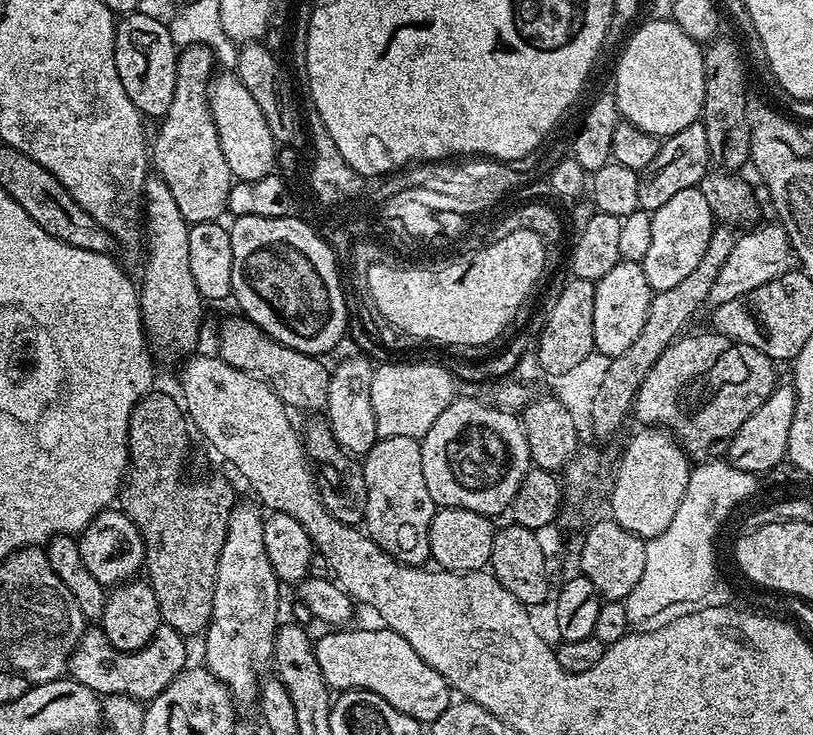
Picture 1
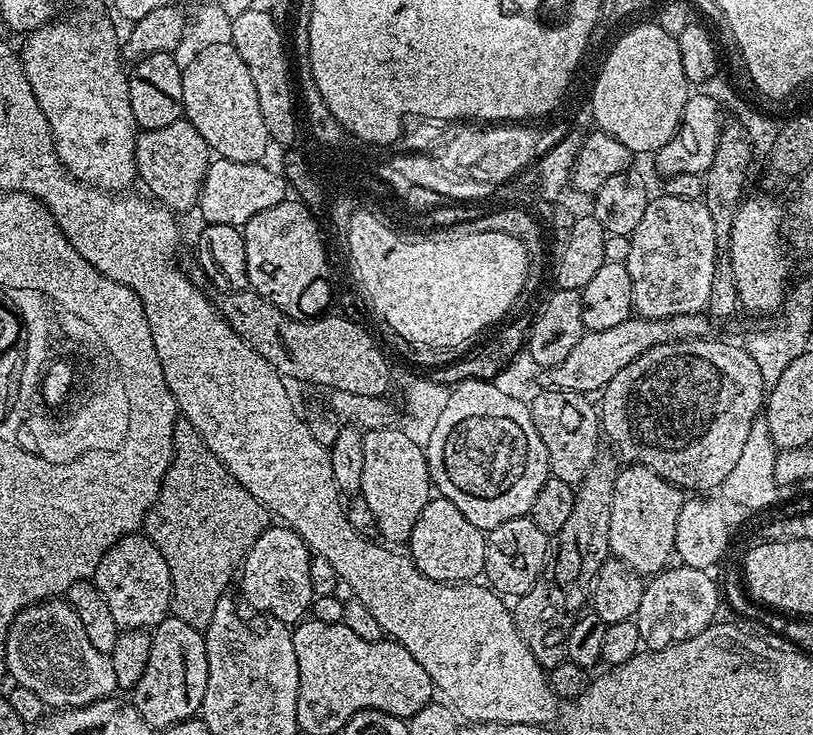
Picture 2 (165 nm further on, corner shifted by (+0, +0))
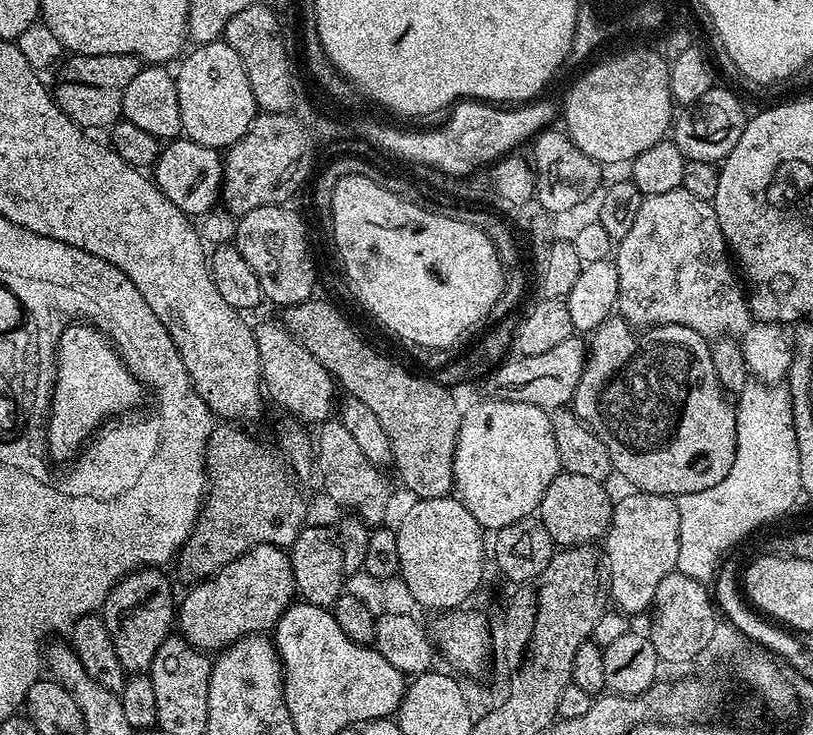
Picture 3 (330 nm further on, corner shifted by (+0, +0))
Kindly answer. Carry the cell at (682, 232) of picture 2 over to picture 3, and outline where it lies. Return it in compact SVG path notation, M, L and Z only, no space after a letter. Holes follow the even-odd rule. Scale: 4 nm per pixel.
M684 187L666 194L645 196L638 210L638 218L634 218L633 228L628 231L626 238L615 245L614 263L618 270L616 307L619 315L633 328L643 330L657 324L681 324L705 338L733 337L739 341L749 373L757 381L780 382L785 379L783 376L792 364L789 329L782 324L757 320L748 309L745 289L738 279L737 269L730 259L728 243L724 240L716 211L709 201L694 198L694 194L687 192Z

